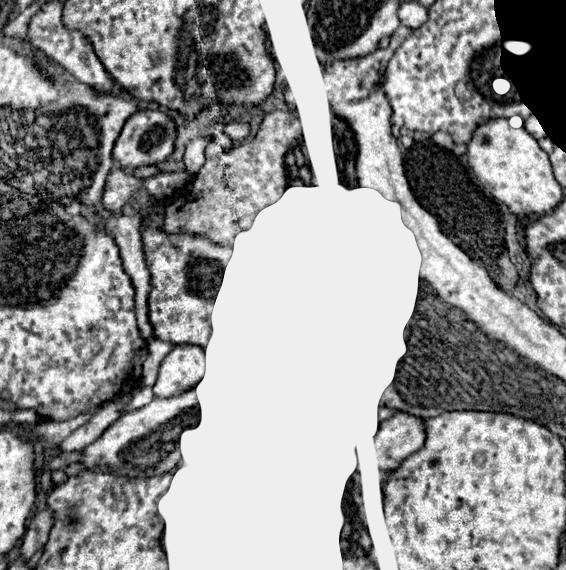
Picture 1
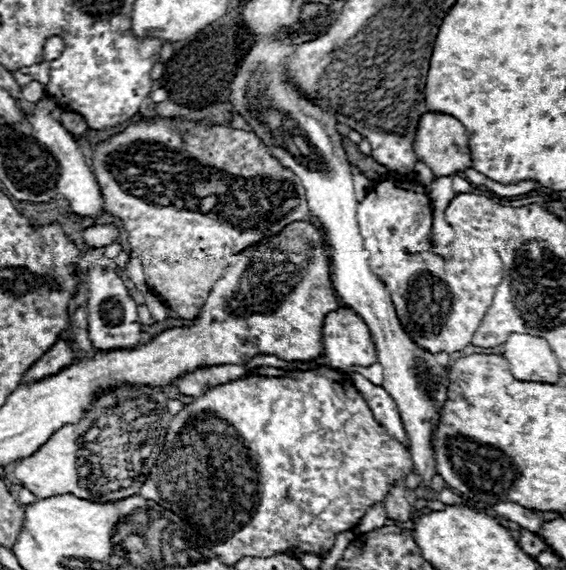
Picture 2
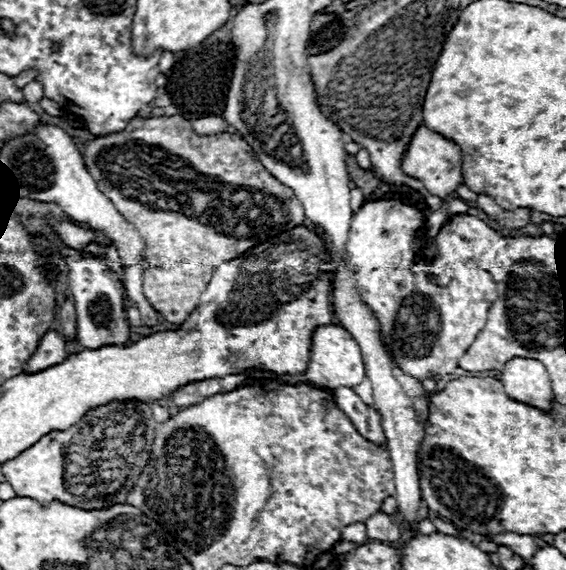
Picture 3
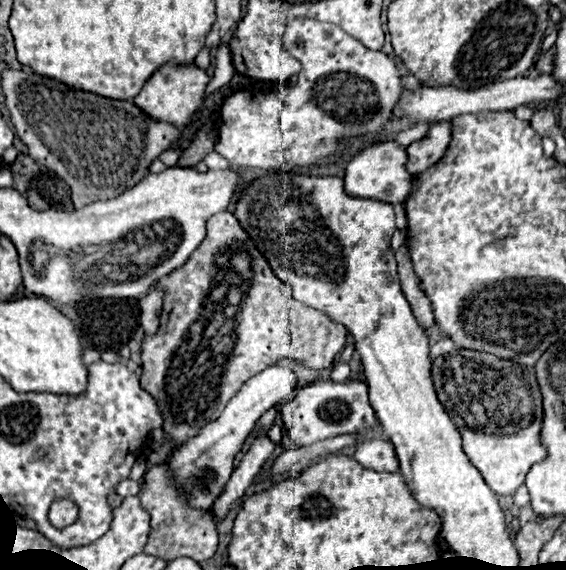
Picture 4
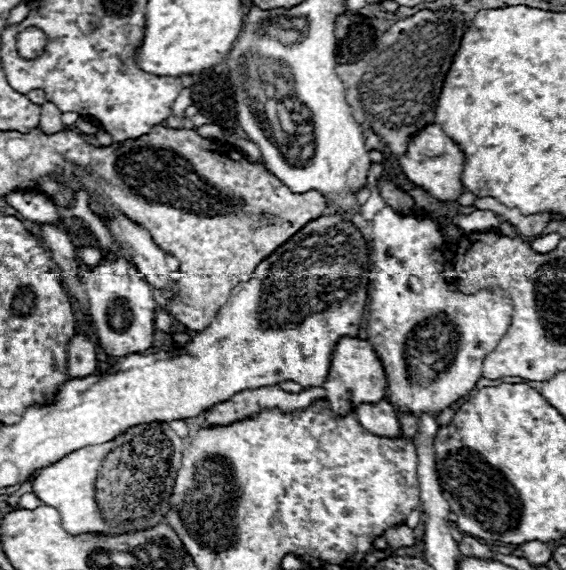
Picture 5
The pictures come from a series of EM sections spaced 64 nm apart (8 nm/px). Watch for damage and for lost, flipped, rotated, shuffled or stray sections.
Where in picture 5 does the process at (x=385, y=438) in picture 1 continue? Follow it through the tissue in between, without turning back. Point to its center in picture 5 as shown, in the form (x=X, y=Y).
(x=433, y=160)

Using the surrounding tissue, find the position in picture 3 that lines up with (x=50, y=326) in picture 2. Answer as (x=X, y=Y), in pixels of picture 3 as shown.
(x=41, y=326)

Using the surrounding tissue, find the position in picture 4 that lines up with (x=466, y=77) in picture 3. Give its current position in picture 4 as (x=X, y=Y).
(x=88, y=53)

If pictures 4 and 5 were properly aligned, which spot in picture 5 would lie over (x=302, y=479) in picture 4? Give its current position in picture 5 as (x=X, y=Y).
(x=56, y=283)

